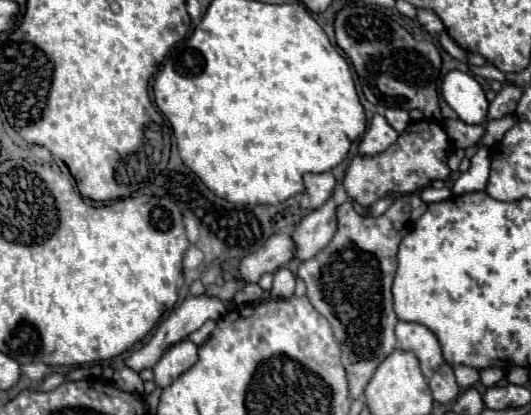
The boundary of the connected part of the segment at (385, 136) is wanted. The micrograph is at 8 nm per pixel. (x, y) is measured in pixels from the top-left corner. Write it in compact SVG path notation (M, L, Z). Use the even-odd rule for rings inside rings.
M374 114L372 122L358 146L358 154L374 156L376 152L384 152L384 148L394 144L396 138L398 138L398 132L388 124L388 120L382 114Z

